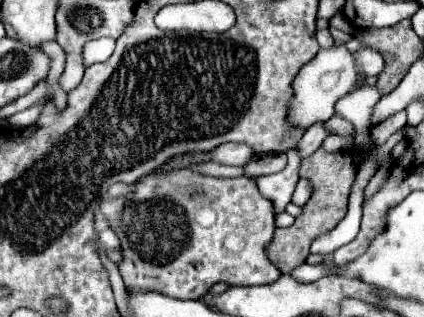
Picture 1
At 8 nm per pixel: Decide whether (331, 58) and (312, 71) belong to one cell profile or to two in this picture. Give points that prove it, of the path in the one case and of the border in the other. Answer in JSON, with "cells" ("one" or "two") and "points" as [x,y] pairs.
{"cells":"one","points":[[321,68]]}

